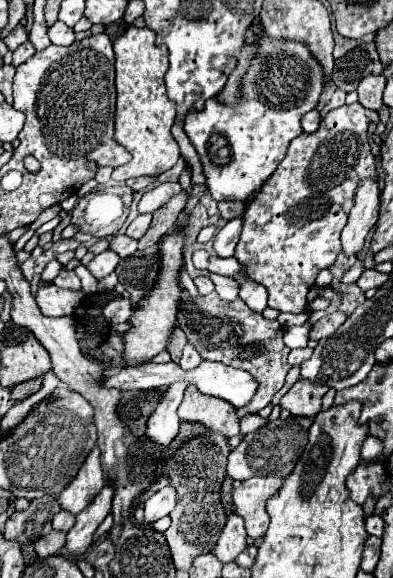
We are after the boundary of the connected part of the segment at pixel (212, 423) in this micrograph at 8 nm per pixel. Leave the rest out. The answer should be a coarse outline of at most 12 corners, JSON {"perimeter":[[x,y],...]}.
{"perimeter":[[186,388],[180,420],[208,430],[240,432],[236,408],[222,398]]}

